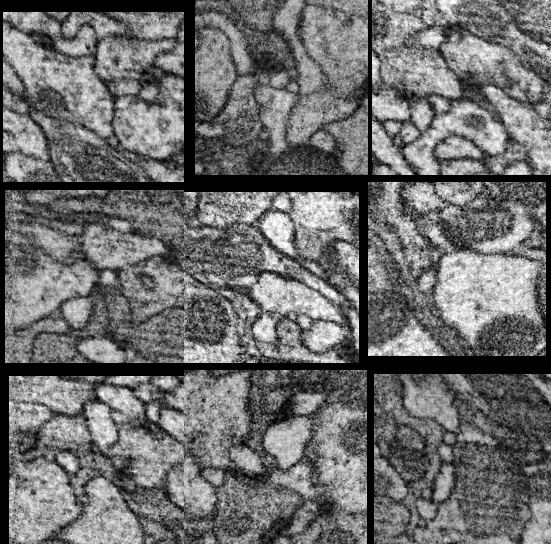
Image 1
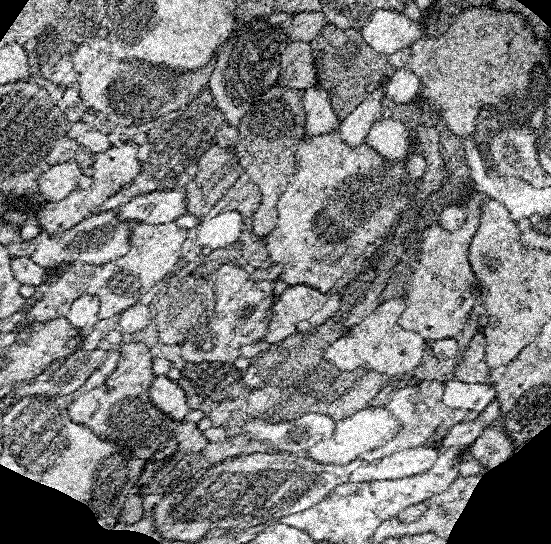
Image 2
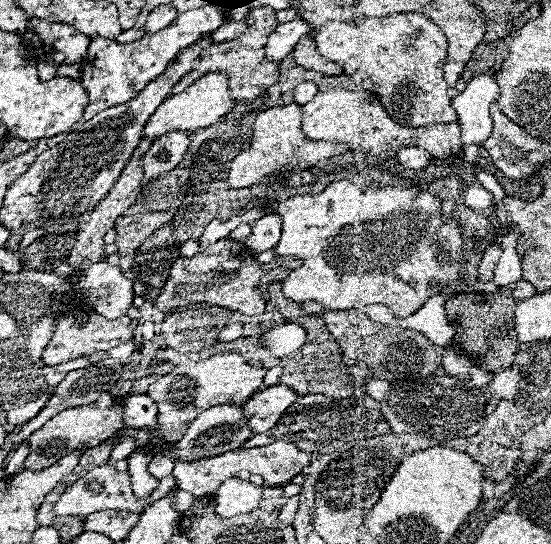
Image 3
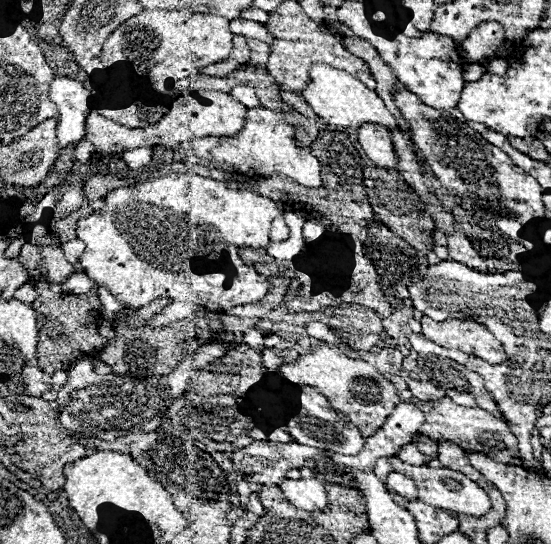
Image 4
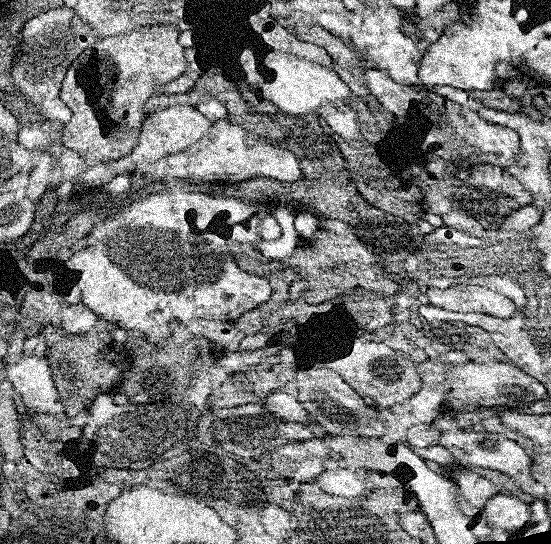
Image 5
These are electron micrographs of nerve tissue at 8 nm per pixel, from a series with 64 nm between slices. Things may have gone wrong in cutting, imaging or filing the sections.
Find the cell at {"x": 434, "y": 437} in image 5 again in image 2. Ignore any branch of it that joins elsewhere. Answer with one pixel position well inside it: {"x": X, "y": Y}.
{"x": 22, "y": 249}

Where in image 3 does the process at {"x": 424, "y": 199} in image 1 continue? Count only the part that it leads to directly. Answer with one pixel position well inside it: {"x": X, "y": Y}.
{"x": 505, "y": 384}

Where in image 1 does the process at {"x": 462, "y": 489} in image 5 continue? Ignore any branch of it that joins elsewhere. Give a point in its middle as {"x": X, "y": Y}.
{"x": 453, "y": 147}

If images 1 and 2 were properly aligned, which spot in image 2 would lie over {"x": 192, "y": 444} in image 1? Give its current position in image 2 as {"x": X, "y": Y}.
{"x": 437, "y": 60}

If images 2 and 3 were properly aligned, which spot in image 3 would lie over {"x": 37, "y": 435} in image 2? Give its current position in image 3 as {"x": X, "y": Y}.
{"x": 6, "y": 379}

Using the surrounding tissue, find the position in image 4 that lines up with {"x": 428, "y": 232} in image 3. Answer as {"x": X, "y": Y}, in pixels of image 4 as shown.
{"x": 122, "y": 232}

